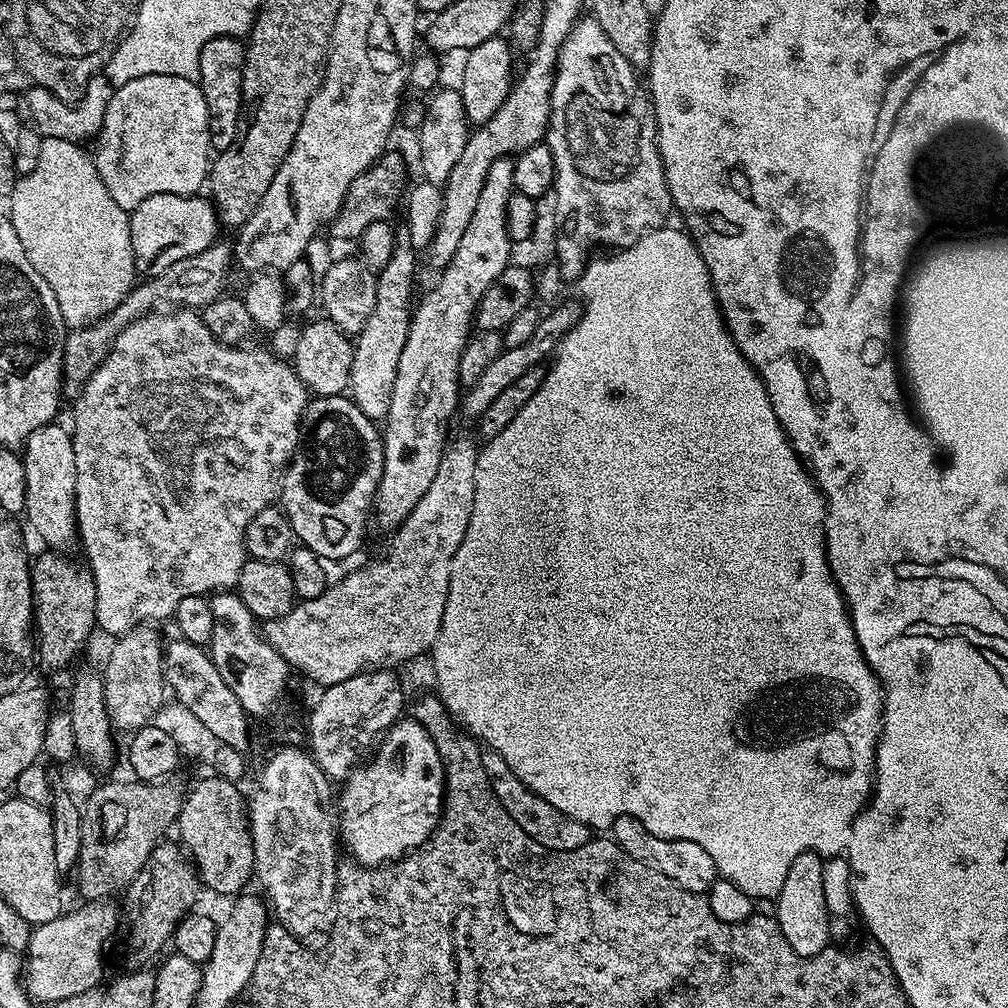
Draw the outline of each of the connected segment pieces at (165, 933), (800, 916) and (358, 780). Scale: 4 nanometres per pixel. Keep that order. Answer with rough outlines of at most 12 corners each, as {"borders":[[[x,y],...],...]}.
{"borders":[[[179,843],[154,846],[126,892],[133,965],[158,955],[196,900]],[[803,851],[774,919],[800,957],[831,943],[825,859]],[[395,721],[338,794],[341,843],[364,867],[423,847],[444,764]]]}

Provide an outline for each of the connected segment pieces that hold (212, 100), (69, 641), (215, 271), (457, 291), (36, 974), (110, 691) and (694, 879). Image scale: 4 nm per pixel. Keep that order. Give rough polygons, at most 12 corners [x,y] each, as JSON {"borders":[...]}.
{"borders":[[[245,45],[202,46],[198,83],[217,153],[238,140]],[[30,564],[38,660],[64,668],[97,631],[91,568]],[[231,243],[137,283],[109,316],[64,338],[63,391],[75,398],[132,320],[202,310],[225,291]],[[515,159],[490,166],[415,305],[382,422],[375,527],[430,490],[476,307],[510,266]],[[81,903],[37,924],[22,979],[54,1006],[105,979],[122,912]],[[159,627],[115,641],[102,667],[113,729],[148,727],[166,696]],[[633,815],[610,829],[621,851],[705,895],[714,860],[686,839],[660,839]]]}

